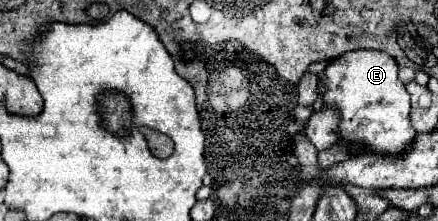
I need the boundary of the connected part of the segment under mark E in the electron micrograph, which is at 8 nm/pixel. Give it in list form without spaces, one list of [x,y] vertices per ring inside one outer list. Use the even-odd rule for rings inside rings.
[[[351,50],[345,52],[337,58],[333,58],[333,62],[329,62],[325,66],[325,70],[321,74],[317,74],[319,78],[319,86],[317,86],[317,94],[323,98],[323,106],[335,106],[341,114],[339,118],[339,140],[347,142],[353,150],[369,150],[373,154],[379,156],[391,156],[391,158],[399,158],[403,156],[417,132],[411,128],[411,120],[409,120],[409,94],[405,92],[403,82],[397,76],[397,62],[385,54],[385,52],[377,52],[377,50]]]

